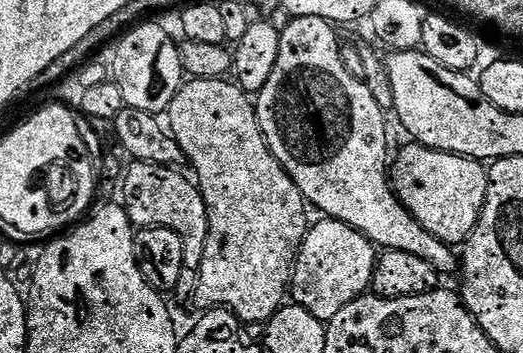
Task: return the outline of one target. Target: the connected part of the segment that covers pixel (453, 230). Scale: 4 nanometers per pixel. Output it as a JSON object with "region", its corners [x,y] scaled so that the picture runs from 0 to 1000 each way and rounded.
{"region":[[[795,399],[784,408],[784,416],[771,419],[761,439],[757,431],[748,462],[748,516],[761,569],[788,603],[793,626],[801,626],[801,637],[809,637],[809,649],[816,649],[816,660],[839,671],[860,694],[887,691],[916,626],[931,558],[935,499],[929,465],[910,450],[897,450],[891,439],[864,439],[859,428],[807,416]]]}

